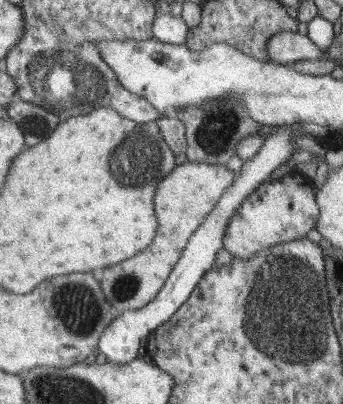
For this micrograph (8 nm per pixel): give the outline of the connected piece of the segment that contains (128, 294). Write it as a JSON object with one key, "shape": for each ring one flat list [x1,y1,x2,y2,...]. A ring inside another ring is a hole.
{"shape":[[186,162,177,165,167,179,160,183,160,189,155,194,155,212,159,218,159,227,154,241,146,250,139,251,140,255,134,255,120,265,104,269,100,283,104,295,116,311,121,313,139,310,161,292,171,271,180,261,191,235,203,225,224,192,235,183,236,176,237,173,226,168,225,164]]}

